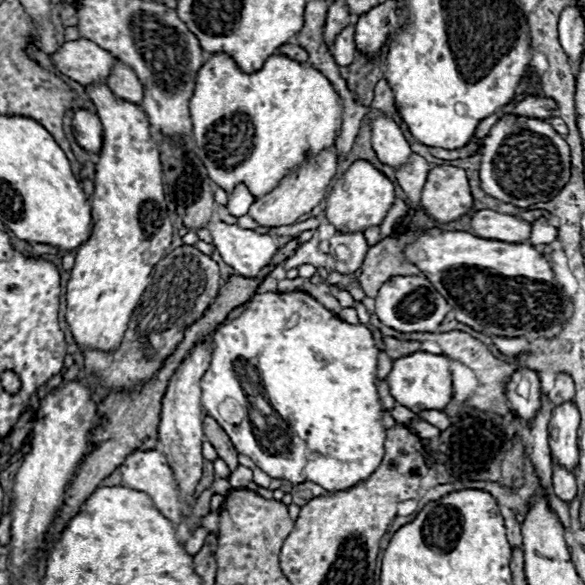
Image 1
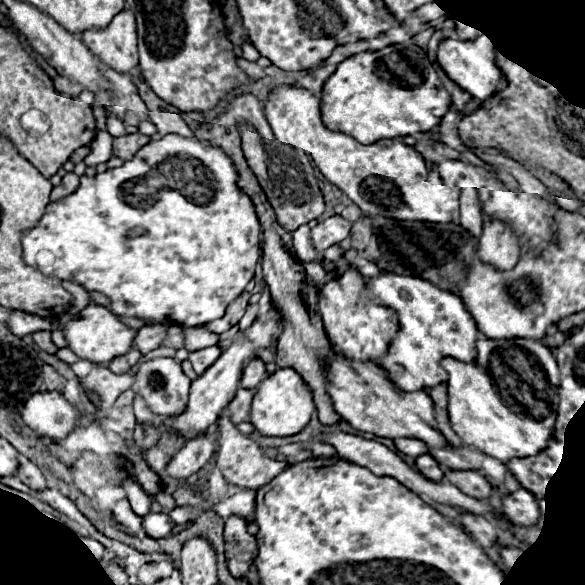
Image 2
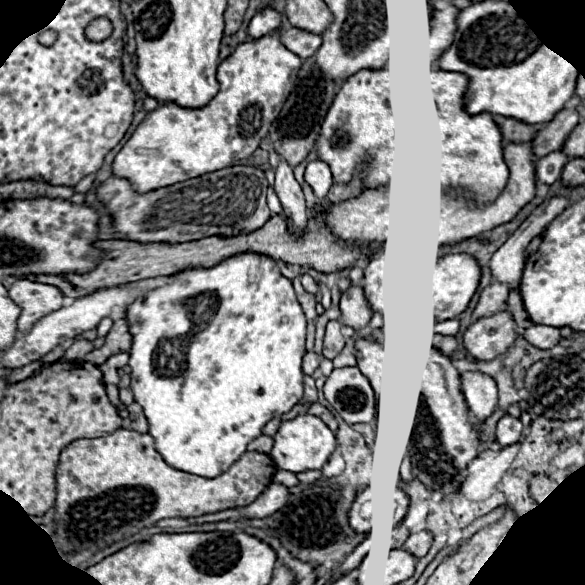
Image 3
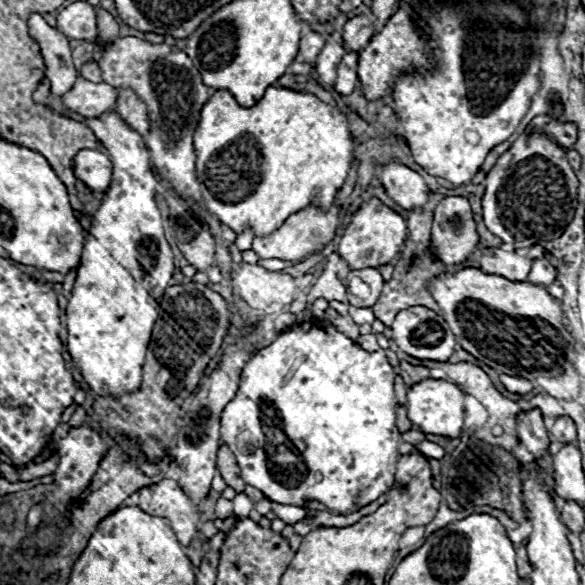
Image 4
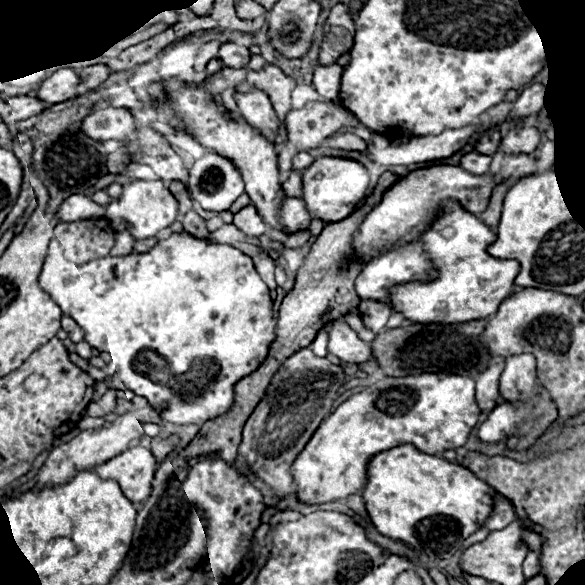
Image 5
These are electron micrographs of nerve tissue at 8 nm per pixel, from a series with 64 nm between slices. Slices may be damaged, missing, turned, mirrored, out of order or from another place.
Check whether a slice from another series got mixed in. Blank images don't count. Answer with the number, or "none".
none

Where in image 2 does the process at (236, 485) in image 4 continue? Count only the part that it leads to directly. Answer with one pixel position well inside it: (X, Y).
(123, 148)

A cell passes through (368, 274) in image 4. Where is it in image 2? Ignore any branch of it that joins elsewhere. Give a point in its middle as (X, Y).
(252, 372)

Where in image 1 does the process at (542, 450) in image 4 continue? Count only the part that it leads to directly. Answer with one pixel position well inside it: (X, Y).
(527, 408)

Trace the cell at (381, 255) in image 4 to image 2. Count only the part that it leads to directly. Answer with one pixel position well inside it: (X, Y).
(279, 406)

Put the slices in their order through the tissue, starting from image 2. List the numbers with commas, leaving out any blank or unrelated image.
2, 5, 3, 1, 4

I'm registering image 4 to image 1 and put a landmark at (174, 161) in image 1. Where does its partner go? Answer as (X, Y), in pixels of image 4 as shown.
(176, 192)

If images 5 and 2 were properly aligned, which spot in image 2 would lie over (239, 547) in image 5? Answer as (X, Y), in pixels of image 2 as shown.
(212, 20)

